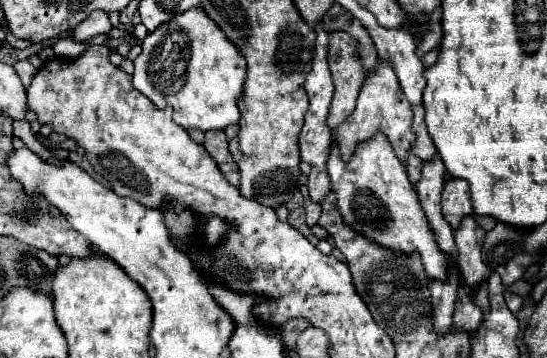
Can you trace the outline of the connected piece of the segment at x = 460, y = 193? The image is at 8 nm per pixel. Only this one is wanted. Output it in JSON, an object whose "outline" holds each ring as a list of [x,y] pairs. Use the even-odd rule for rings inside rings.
{"outline":[[[448,179],[442,191],[442,215],[452,225],[452,229],[458,229],[462,217],[472,215],[472,201],[470,201],[470,187],[464,179]]]}

